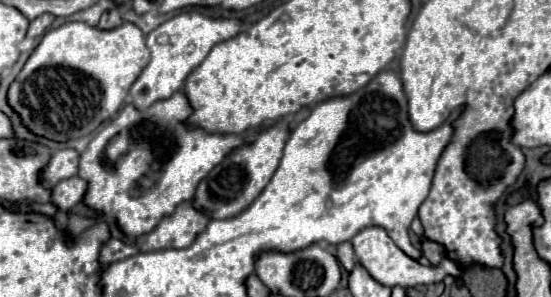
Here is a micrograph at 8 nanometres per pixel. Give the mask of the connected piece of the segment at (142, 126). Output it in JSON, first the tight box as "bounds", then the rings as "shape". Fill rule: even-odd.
{"bounds":[79,93,253,237],"shape":[[[175,93],[169,99],[153,103],[147,111],[137,111],[131,103],[127,103],[113,121],[109,121],[87,145],[79,159],[79,177],[87,181],[87,189],[83,195],[83,203],[95,213],[103,213],[105,217],[113,217],[117,227],[129,237],[141,237],[151,233],[155,225],[167,213],[173,213],[177,205],[183,201],[191,201],[195,197],[195,189],[199,181],[235,147],[245,141],[251,141],[253,135],[209,135],[201,129],[187,129],[185,119],[189,117],[191,107],[183,93]]]}

